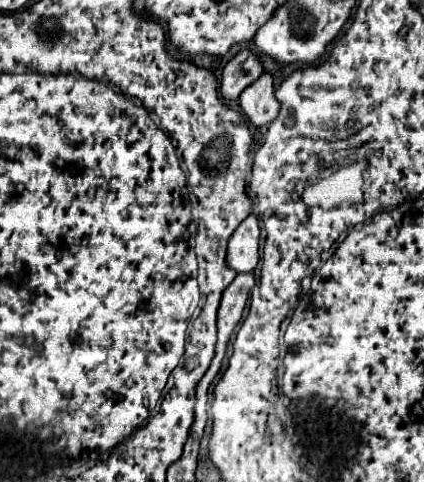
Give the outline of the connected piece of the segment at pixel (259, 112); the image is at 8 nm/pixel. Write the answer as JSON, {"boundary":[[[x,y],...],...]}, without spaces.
{"boundary":[[[263,73],[239,97],[243,115],[257,127],[269,125],[279,113],[279,101],[273,95],[273,75]]]}

